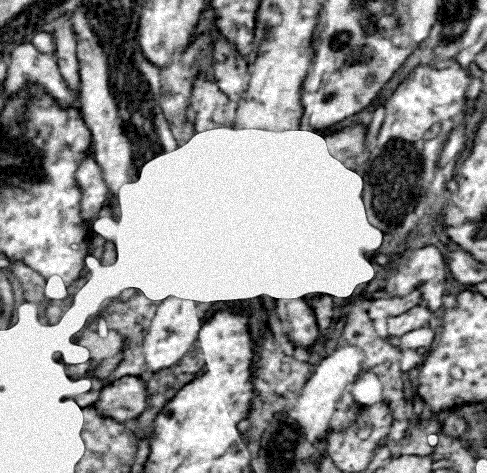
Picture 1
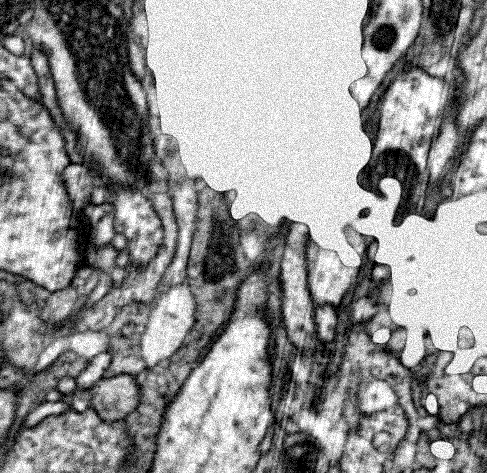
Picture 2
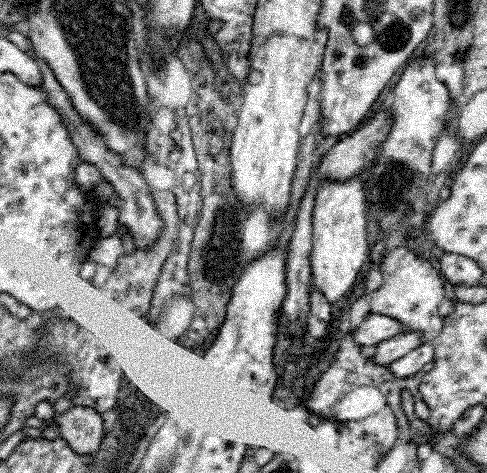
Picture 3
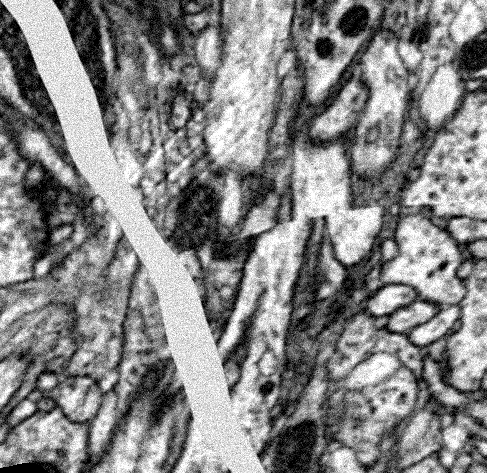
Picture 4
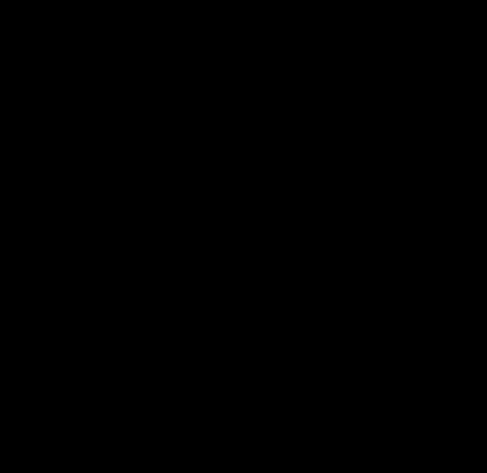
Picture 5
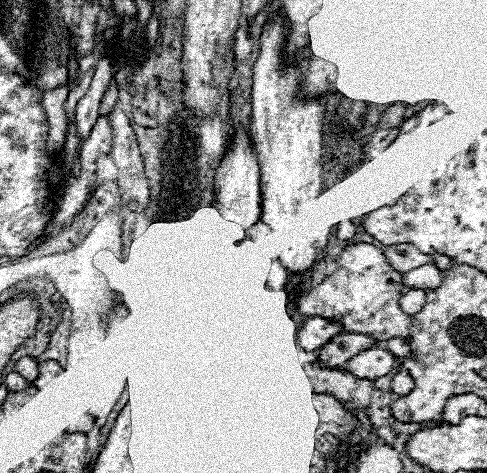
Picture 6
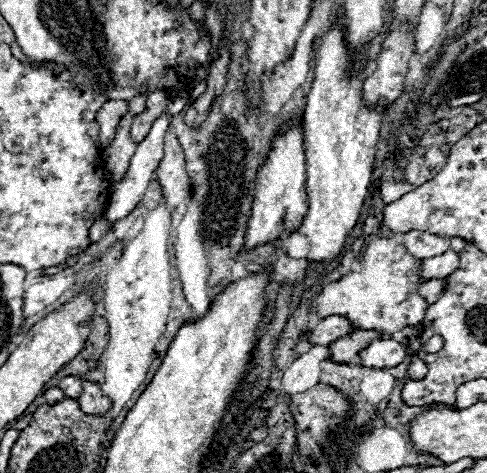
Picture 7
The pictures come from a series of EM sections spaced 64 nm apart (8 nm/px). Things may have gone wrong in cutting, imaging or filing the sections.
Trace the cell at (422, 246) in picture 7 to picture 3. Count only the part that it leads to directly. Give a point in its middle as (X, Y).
(457, 269)

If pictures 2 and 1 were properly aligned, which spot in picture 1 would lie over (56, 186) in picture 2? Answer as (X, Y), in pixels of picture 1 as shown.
(72, 184)

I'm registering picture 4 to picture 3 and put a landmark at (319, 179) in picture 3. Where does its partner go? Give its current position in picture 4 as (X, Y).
(297, 157)

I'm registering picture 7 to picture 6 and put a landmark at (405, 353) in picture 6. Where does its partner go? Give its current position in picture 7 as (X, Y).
(423, 342)

